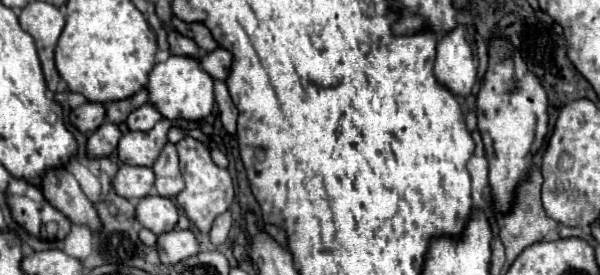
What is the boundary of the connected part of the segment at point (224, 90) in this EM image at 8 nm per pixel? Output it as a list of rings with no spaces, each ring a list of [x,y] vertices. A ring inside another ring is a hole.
[[[220,80],[214,82],[216,84],[216,102],[218,102],[218,110],[220,110],[220,120],[222,120],[222,126],[226,128],[226,132],[234,134],[236,132],[236,106],[232,104],[232,98],[228,94],[228,86]]]

